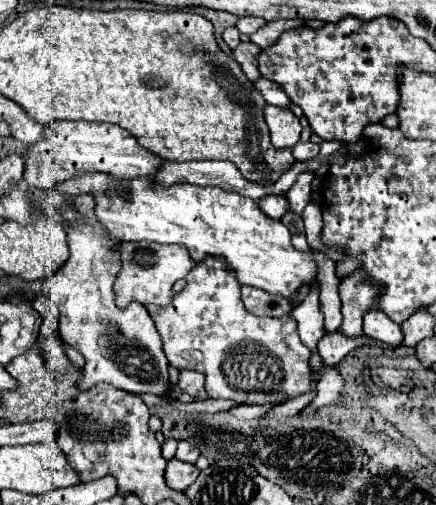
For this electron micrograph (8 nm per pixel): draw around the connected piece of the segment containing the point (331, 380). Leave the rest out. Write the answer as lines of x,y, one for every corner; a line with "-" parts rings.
319,353
311,355
311,369
319,371
321,379
317,383
319,393
317,393
315,401
309,407
305,407
305,413
313,413
313,409
333,403
335,399
341,397
341,391
343,391
343,377
339,375
339,371
335,367
323,367

